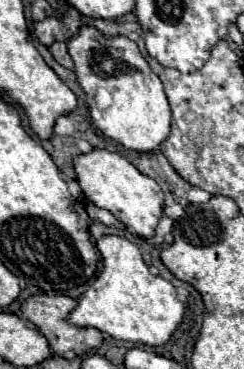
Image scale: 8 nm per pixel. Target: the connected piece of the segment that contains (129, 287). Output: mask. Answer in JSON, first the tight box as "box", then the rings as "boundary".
{"box":[70,236,186,346],"boundary":[[[102,236],[96,246],[102,256],[102,270],[94,284],[78,300],[78,306],[70,314],[70,322],[84,328],[96,328],[116,340],[164,346],[182,322],[186,310],[186,304],[178,298],[176,288],[162,276],[154,276],[148,270],[138,246],[128,238]]]}

